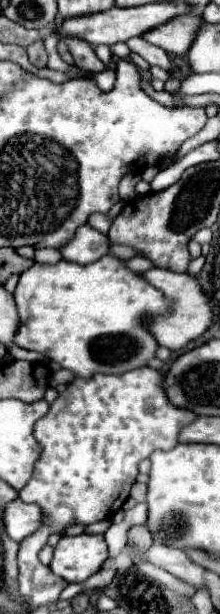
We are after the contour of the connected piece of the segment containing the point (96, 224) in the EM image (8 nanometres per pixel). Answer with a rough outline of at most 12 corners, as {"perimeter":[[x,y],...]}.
{"perimeter":[[120,200],[107,214],[93,214],[89,226],[107,234],[125,203]]}

